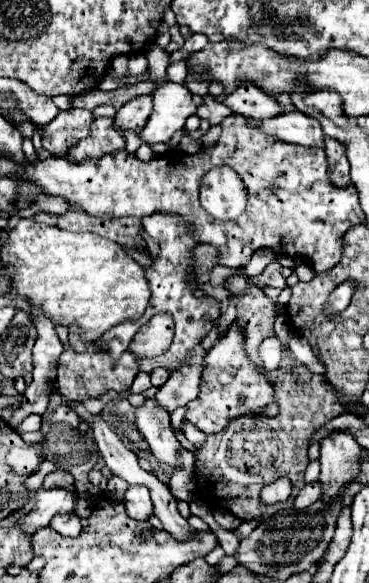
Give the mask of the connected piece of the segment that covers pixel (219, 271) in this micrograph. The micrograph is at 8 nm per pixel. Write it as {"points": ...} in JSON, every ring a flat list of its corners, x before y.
{"points":[[218,265,212,271,210,283,213,286,218,286,223,284,226,279,232,275,244,275,244,268,228,268,222,265]]}

